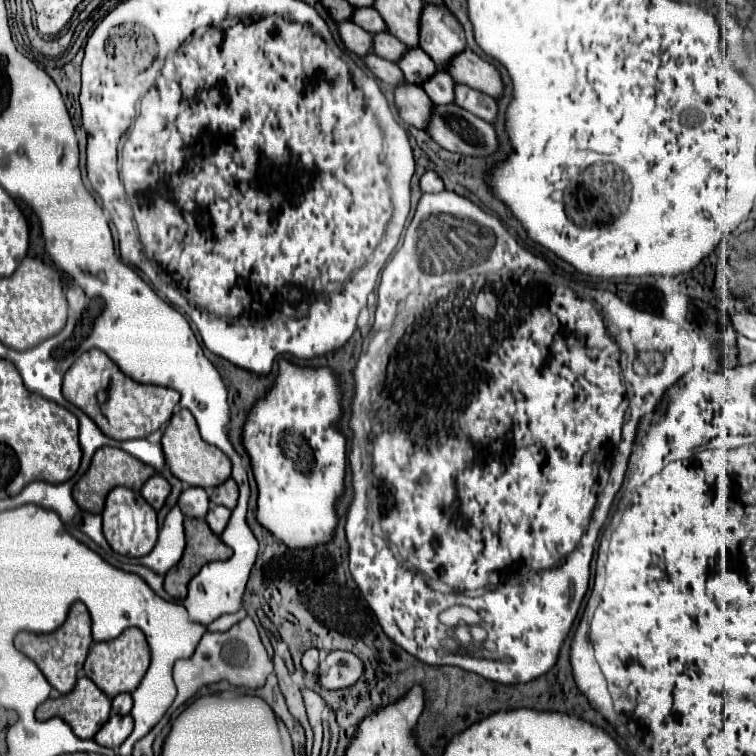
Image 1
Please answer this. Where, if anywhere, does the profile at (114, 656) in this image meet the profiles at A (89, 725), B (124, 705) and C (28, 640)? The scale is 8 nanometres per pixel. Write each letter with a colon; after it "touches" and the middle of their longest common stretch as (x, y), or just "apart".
A: touches (98, 687)
B: touches (120, 693)
C: touches (87, 654)

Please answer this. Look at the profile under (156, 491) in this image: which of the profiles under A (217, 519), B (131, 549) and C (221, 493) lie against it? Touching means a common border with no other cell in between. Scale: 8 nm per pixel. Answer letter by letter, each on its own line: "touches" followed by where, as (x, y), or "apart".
A: apart
B: touches (147, 501)
C: apart

